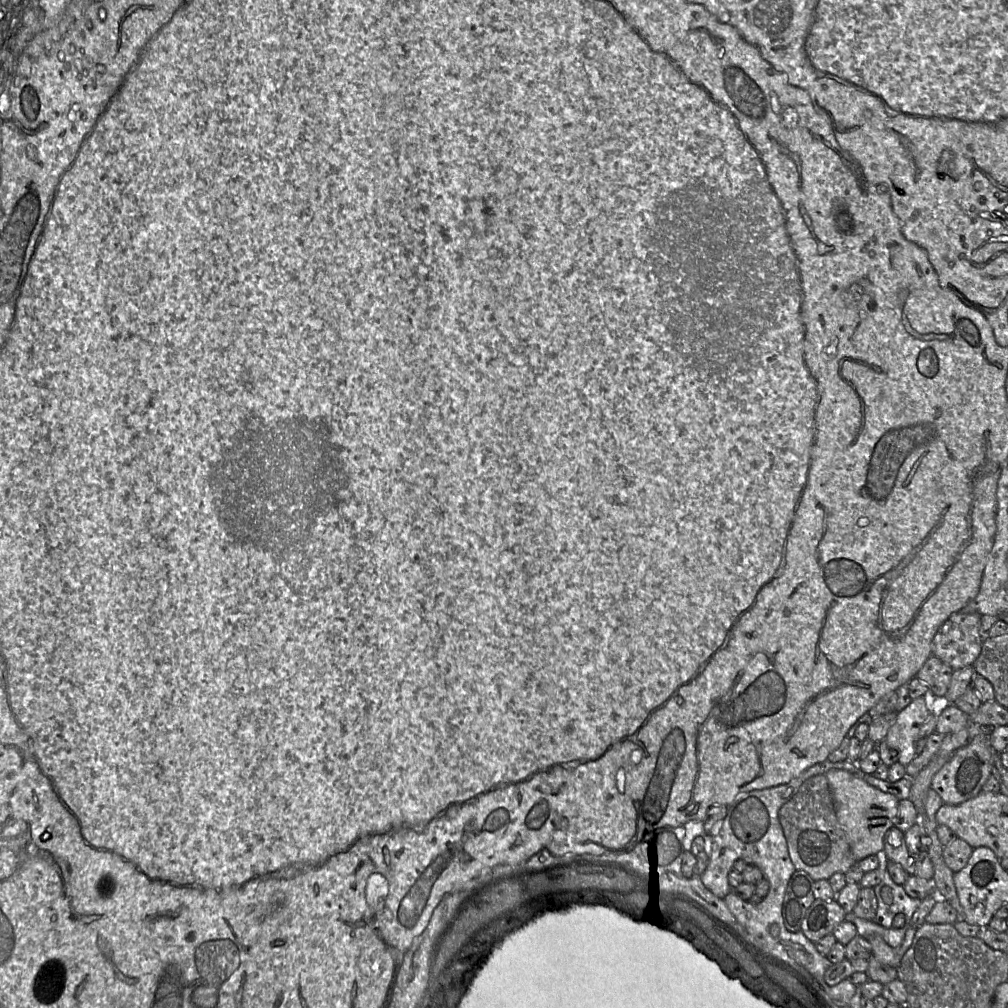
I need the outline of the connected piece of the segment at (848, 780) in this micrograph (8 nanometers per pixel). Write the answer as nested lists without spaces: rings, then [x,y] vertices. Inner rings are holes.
[[[831,769],[825,775],[833,795],[838,823],[846,834],[856,863],[870,855],[881,855],[885,834],[894,826],[893,818],[900,800],[846,770]]]

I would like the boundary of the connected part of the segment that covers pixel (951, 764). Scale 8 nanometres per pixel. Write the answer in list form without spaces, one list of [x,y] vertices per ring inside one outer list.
[[[978,733],[951,755],[934,775],[931,788],[940,796],[944,804],[959,805],[976,797],[992,774],[994,753],[996,751],[990,743],[989,735]]]

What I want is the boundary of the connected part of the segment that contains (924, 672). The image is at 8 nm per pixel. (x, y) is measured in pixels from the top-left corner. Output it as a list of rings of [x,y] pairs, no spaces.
[[[930,656],[916,677],[929,688],[931,698],[945,698],[954,670],[936,656]]]

